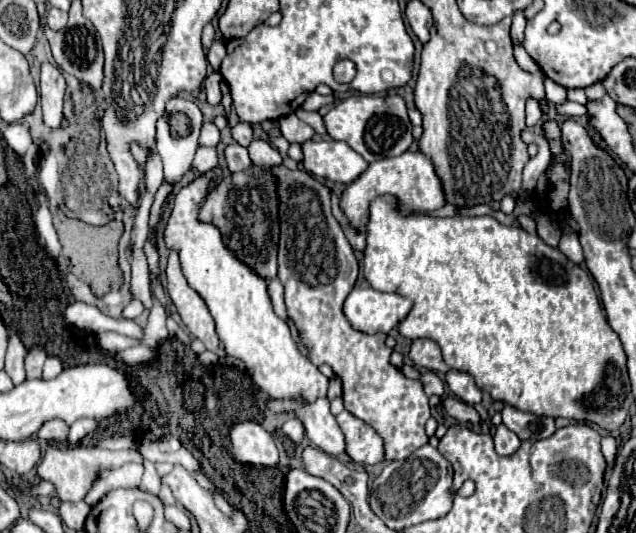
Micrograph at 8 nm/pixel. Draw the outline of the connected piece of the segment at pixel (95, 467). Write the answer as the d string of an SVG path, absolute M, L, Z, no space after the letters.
M51 446L45 456L41 458L39 466L37 466L37 474L41 480L49 480L55 484L57 490L57 498L59 500L71 500L71 502L79 502L85 498L85 494L91 490L91 486L95 484L97 472L107 468L119 468L127 462L137 462L143 464L143 456L137 450L101 450L101 448L55 448Z

